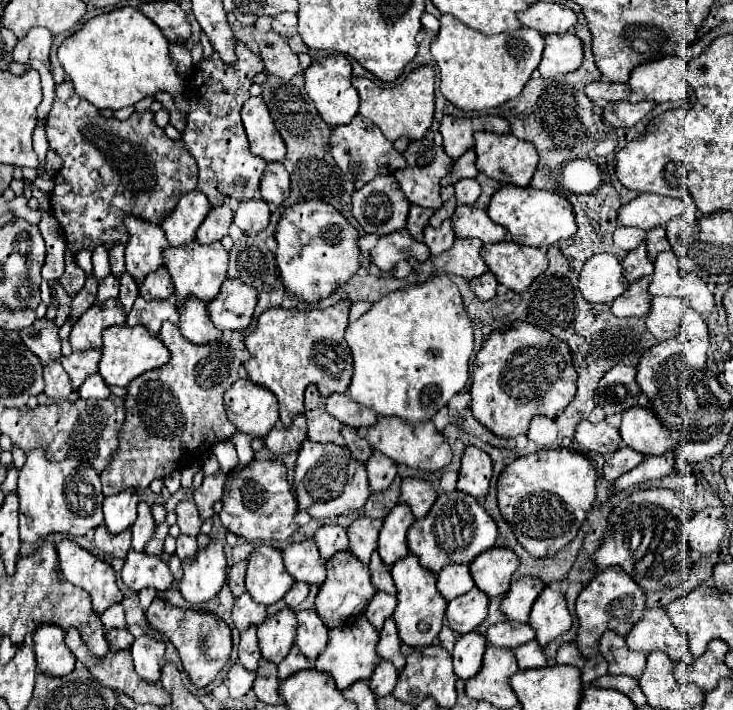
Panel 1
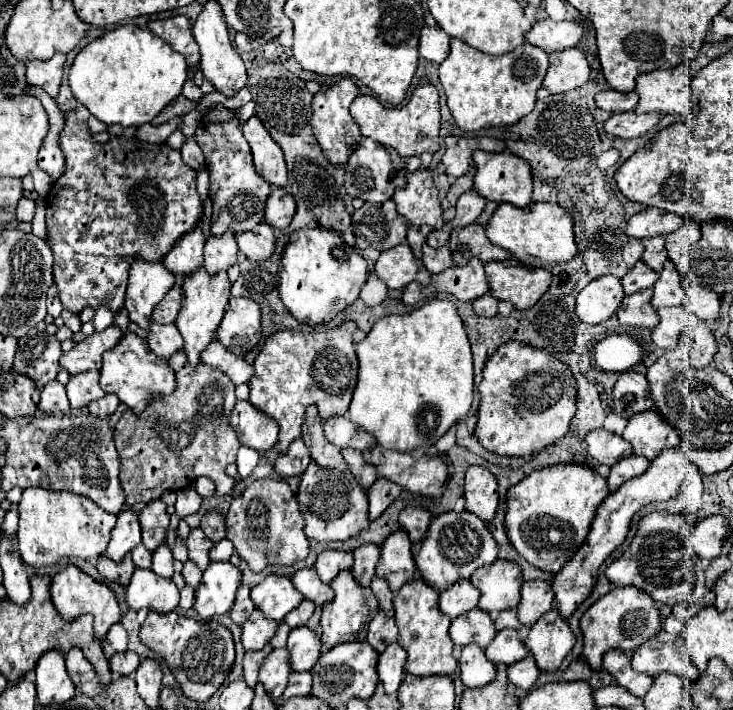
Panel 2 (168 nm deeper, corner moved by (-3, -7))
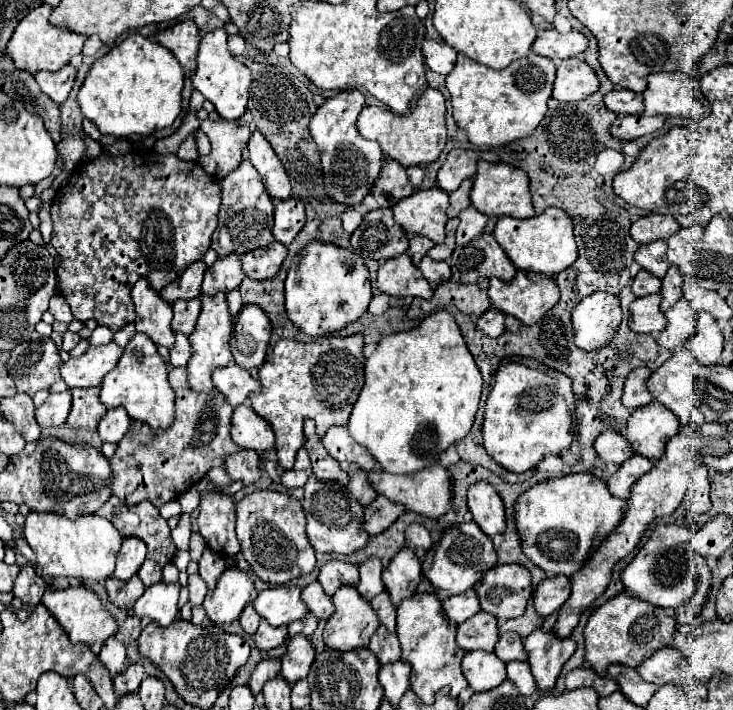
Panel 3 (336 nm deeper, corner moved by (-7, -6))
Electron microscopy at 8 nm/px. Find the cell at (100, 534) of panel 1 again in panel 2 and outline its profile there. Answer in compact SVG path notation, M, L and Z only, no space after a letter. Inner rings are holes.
M103 555L103 559L97 561L97 571L103 575L105 581L115 581L115 583L127 587L131 581L131 575L135 571L135 565L131 563L129 555L127 555L127 559L123 559L123 563L111 563L111 559L107 559L107 555Z

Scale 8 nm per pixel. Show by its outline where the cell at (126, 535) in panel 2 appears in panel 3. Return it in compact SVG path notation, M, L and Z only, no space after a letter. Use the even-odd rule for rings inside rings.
M123 538L121 550L117 554L115 576L119 580L127 582L143 564L145 554L147 554L147 546L143 546L143 542L139 542L139 538Z

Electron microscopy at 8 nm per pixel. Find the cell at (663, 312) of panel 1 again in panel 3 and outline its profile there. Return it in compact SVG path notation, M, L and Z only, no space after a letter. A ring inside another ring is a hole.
M681 298L677 304L673 304L665 312L665 316L667 316L667 326L659 334L657 342L669 350L679 350L679 348L683 348L687 338L695 332L697 316L685 298Z

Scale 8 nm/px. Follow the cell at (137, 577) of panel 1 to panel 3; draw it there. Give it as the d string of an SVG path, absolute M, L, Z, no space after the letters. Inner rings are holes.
M159 582L159 584L153 584L135 602L133 612L139 618L147 616L147 618L155 620L159 626L169 626L179 616L179 608L177 608L179 588L181 588L179 582L171 582L171 584Z

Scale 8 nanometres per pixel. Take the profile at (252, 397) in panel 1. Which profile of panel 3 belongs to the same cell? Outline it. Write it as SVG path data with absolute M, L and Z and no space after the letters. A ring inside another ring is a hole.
M249 404L235 408L231 420L231 438L241 448L257 452L267 452L275 446L275 432L271 430L271 424L263 420Z

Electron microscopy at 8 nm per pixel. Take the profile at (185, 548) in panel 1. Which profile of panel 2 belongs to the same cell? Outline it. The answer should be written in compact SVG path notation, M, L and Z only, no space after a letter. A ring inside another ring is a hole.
M191 561L185 563L185 567L183 567L183 579L185 579L185 583L187 583L189 587L197 589L199 583L201 583L201 575L203 575L203 573L199 571L199 567L195 567L195 563L191 563Z

